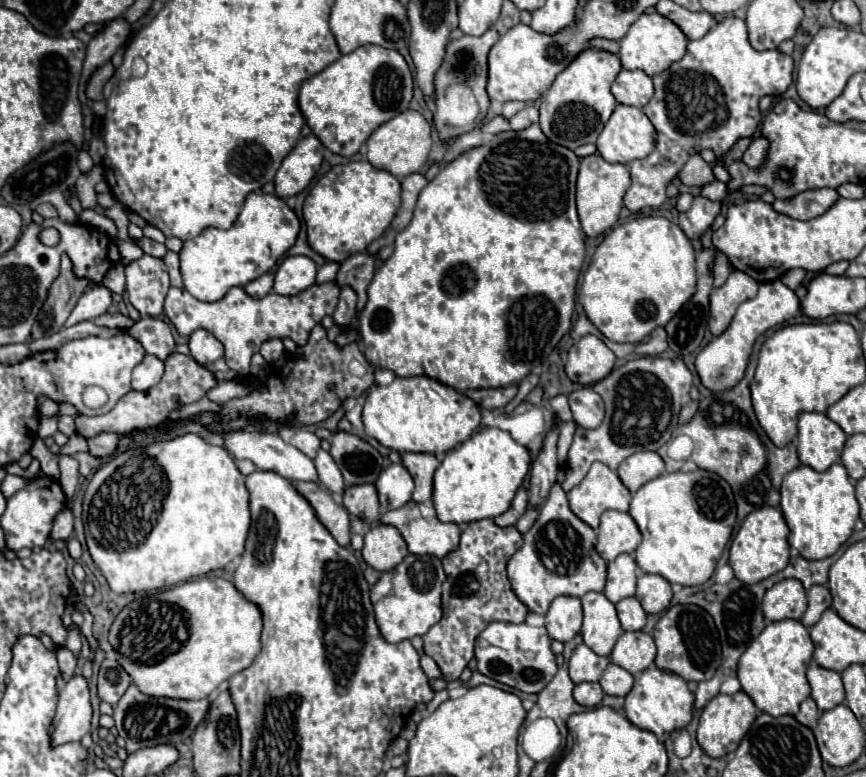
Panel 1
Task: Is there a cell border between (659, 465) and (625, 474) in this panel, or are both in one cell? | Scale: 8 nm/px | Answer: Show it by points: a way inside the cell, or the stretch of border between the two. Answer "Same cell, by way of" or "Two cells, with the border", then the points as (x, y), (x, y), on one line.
Same cell, by way of (642, 467)

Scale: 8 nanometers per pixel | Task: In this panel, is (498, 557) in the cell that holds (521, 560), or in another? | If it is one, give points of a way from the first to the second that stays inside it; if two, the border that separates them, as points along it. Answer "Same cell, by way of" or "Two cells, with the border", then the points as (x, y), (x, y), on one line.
Two cells, with the border (523, 535), (523, 546), (511, 556), (506, 571), (515, 596), (527, 606), (530, 613)

